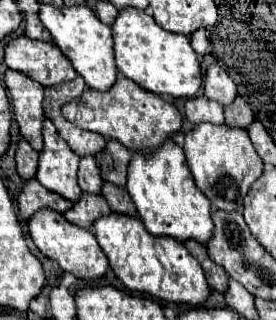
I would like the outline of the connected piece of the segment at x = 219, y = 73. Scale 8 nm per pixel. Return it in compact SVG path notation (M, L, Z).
M218 65L208 67L206 79L204 79L204 93L206 93L208 99L218 101L220 105L230 105L236 99L236 95L238 95L236 83Z

